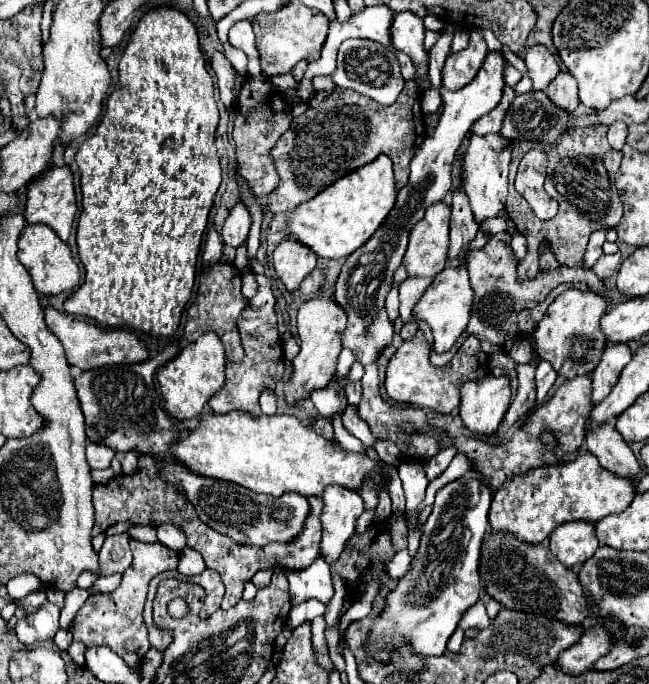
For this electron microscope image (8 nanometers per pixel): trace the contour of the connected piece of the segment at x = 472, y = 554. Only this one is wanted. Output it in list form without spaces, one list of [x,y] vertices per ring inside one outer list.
[[[475,473],[459,477],[437,491],[433,511],[423,525],[421,545],[419,545],[417,557],[411,563],[411,571],[405,577],[401,577],[395,591],[389,593],[385,611],[375,619],[371,641],[365,647],[377,661],[389,661],[391,659],[389,651],[397,647],[401,639],[409,641],[413,651],[417,651],[419,655],[443,655],[445,653],[445,645],[449,637],[453,635],[461,615],[479,601],[479,591],[481,591],[479,559],[481,559],[481,543],[489,527],[487,523],[489,509],[491,509],[491,491],[489,487],[485,487],[481,477]]]

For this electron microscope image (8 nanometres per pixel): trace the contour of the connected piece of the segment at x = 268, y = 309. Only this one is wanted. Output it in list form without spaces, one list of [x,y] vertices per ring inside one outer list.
[[[255,275],[255,277],[259,283],[259,291],[253,299],[249,299],[251,309],[247,309],[239,321],[245,357],[239,363],[231,363],[231,361],[227,363],[227,371],[225,371],[227,383],[221,391],[217,391],[209,399],[213,413],[229,413],[233,409],[239,409],[239,411],[249,411],[253,417],[259,417],[261,415],[261,409],[259,409],[261,391],[267,387],[273,389],[277,385],[277,381],[283,377],[285,361],[283,361],[283,347],[279,341],[279,333],[277,333],[275,297],[271,291],[271,281],[265,275]]]

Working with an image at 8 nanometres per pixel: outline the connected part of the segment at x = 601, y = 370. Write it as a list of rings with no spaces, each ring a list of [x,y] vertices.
[[[625,343],[609,345],[609,347],[603,349],[601,361],[595,367],[595,371],[591,373],[591,379],[593,379],[593,397],[591,397],[591,401],[593,401],[593,405],[609,395],[609,391],[617,383],[619,373],[623,371],[623,367],[631,359],[633,359],[633,351]]]

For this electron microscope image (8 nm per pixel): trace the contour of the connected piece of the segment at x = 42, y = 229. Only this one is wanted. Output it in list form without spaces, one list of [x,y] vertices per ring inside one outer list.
[[[35,223],[35,225],[25,225],[25,229],[21,231],[21,237],[17,241],[19,245],[19,261],[25,265],[25,269],[29,271],[33,285],[39,293],[43,295],[59,295],[63,291],[71,291],[79,285],[81,279],[81,271],[79,265],[75,263],[71,249],[65,241],[61,241],[57,237],[57,233],[53,233],[53,229],[45,223]]]

